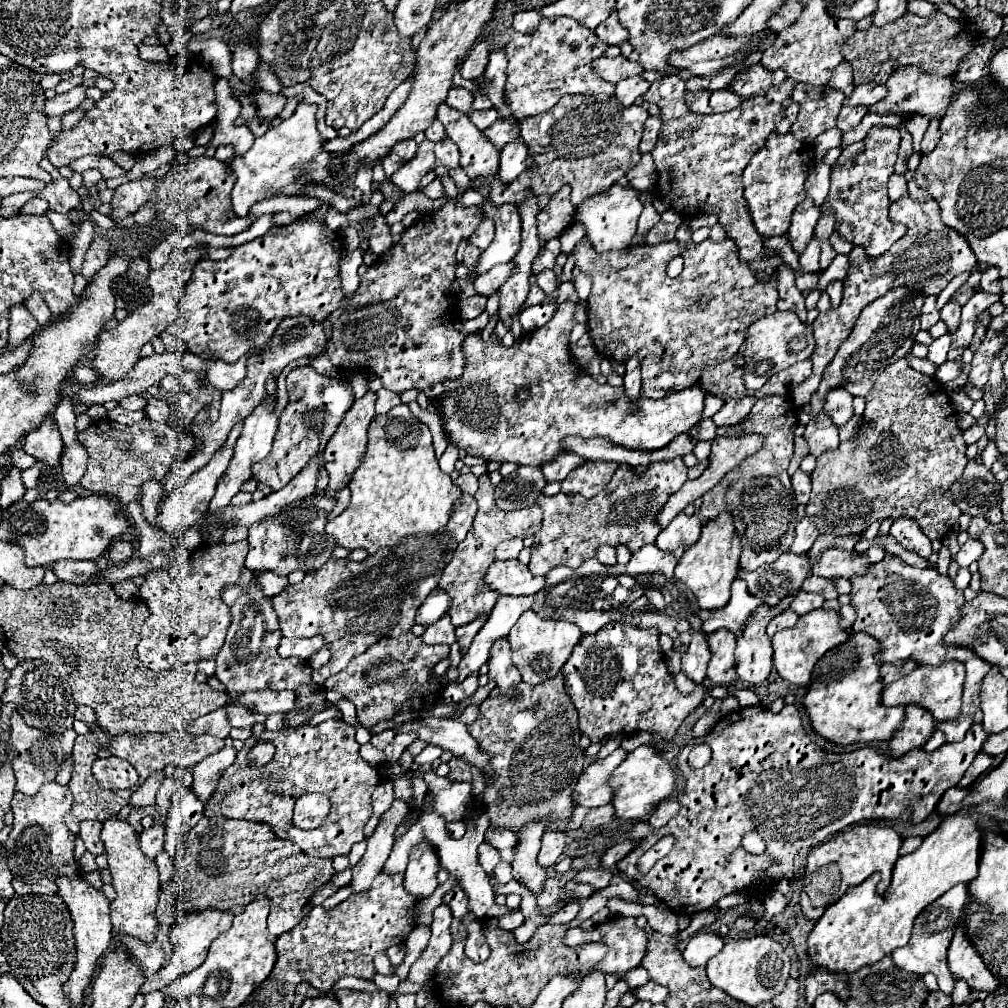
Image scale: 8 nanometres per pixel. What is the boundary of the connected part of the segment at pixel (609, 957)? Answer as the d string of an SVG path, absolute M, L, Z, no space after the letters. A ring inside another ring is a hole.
M612 916L602 924L592 926L590 930L582 930L582 928L570 928L564 934L564 944L566 946L578 946L578 944L588 944L588 942L602 942L608 946L608 952L604 956L604 960L598 962L598 970L602 970L604 974L624 974L630 968L640 966L644 954L646 954L646 942L648 936L642 928L636 926L636 918L628 918L628 916Z

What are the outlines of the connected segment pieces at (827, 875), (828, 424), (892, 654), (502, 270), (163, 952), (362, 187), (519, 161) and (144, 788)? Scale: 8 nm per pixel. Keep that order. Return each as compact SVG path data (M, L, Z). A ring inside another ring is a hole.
M864 824L864 826L854 826L850 830L838 832L836 836L830 838L830 842L812 848L806 860L806 882L800 892L802 914L808 920L816 922L830 904L834 904L840 896L844 896L848 888L864 882L872 872L882 874L880 892L884 892L890 886L890 876L892 876L894 862L898 860L900 844L902 838L894 832L894 828Z
M820 412L808 422L804 440L810 444L810 454L822 456L824 452L836 450L840 446L838 426L830 420L830 416L826 416L826 412Z
M886 556L882 562L874 564L866 576L854 576L852 598L858 620L848 630L850 634L866 632L882 644L880 654L876 656L880 666L882 664L902 666L906 660L930 666L940 666L948 660L962 662L966 666L966 684L964 684L960 716L954 720L936 722L936 730L944 732L946 742L960 742L964 740L968 728L974 722L972 720L974 712L980 706L978 688L986 672L992 668L992 664L976 656L976 652L966 646L948 646L944 642L946 632L950 632L950 628L958 624L960 610L966 604L962 592L954 588L952 580L948 576L938 574L936 568L922 570L922 568L912 568L908 564L904 564L904 576L902 576L902 564L904 562L900 558ZM898 562L900 562L900 576L898 576Z
M506 262L506 264L498 264L492 270L488 270L486 274L480 274L474 282L478 294L482 296L490 296L494 292L498 292L498 288L508 280L508 276L514 272L514 262Z
M160 926L156 932L156 940L152 944L142 944L140 940L134 940L134 936L126 936L122 944L146 968L146 976L150 976L158 972L158 968L162 968L162 964L166 964L170 958L170 926Z
M358 170L354 178L356 188L362 192L362 196L370 196L370 184L372 184L372 172L370 170Z
M518 138L512 144L506 144L502 148L500 170L498 170L502 184L514 182L526 170L526 154L528 154L528 148L522 138Z
M152 772L148 780L136 788L134 796L130 798L130 806L152 806L156 802L156 792L164 780L164 772Z

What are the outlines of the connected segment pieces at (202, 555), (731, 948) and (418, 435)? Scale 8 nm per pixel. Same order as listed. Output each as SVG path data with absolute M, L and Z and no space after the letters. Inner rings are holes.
M248 542L230 546L206 544L184 564L146 576L140 596L148 604L150 616L142 624L142 640L138 644L138 658L146 668L158 672L170 670L176 662L200 662L218 656L232 622L230 608L222 602L222 588L236 584L246 552Z
M756 934L726 942L724 948L708 960L706 972L712 986L722 988L726 994L748 1006L758 1006L762 1002L772 1000L774 994L782 992L790 972L790 958L780 942L776 942L770 936Z
M406 404L396 406L388 414L376 416L372 420L368 428L368 450L348 488L352 492L350 506L326 524L326 532L336 538L338 546L344 546L348 550L364 548L368 554L376 554L384 546L396 546L408 536L436 534L448 524L454 504L462 498L462 490L458 490L452 478L438 468L430 428L414 418Z

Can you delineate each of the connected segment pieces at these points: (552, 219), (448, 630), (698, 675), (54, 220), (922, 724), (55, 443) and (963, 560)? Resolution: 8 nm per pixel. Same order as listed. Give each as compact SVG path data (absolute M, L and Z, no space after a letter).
M562 186L560 192L556 192L548 206L538 214L538 234L540 242L548 242L564 232L564 228L574 218L574 206L570 202L570 186Z
M442 616L436 624L428 626L422 640L426 644L454 644L456 642L456 636L454 636L454 630L456 626L450 622L450 616Z
M692 632L692 642L682 654L682 672L692 678L696 684L702 684L706 678L706 668L710 662L708 642L702 632Z
M50 209L46 211L45 215L48 216L57 233L64 238L64 240L70 242L73 238L72 233L75 227L72 222L68 220L68 216L52 212Z
M908 704L902 724L898 724L892 740L888 742L892 758L900 758L912 748L924 746L932 736L932 732L934 732L934 718L922 706Z
M48 414L40 426L36 426L34 430L30 430L26 434L24 452L34 456L36 460L44 462L48 468L46 474L56 476L60 450L62 450L62 438L60 438L60 432L58 432L54 418Z
M968 540L966 544L960 546L958 554L956 554L956 564L962 566L962 568L968 568L972 562L976 562L984 552L984 546L978 542L978 540Z

